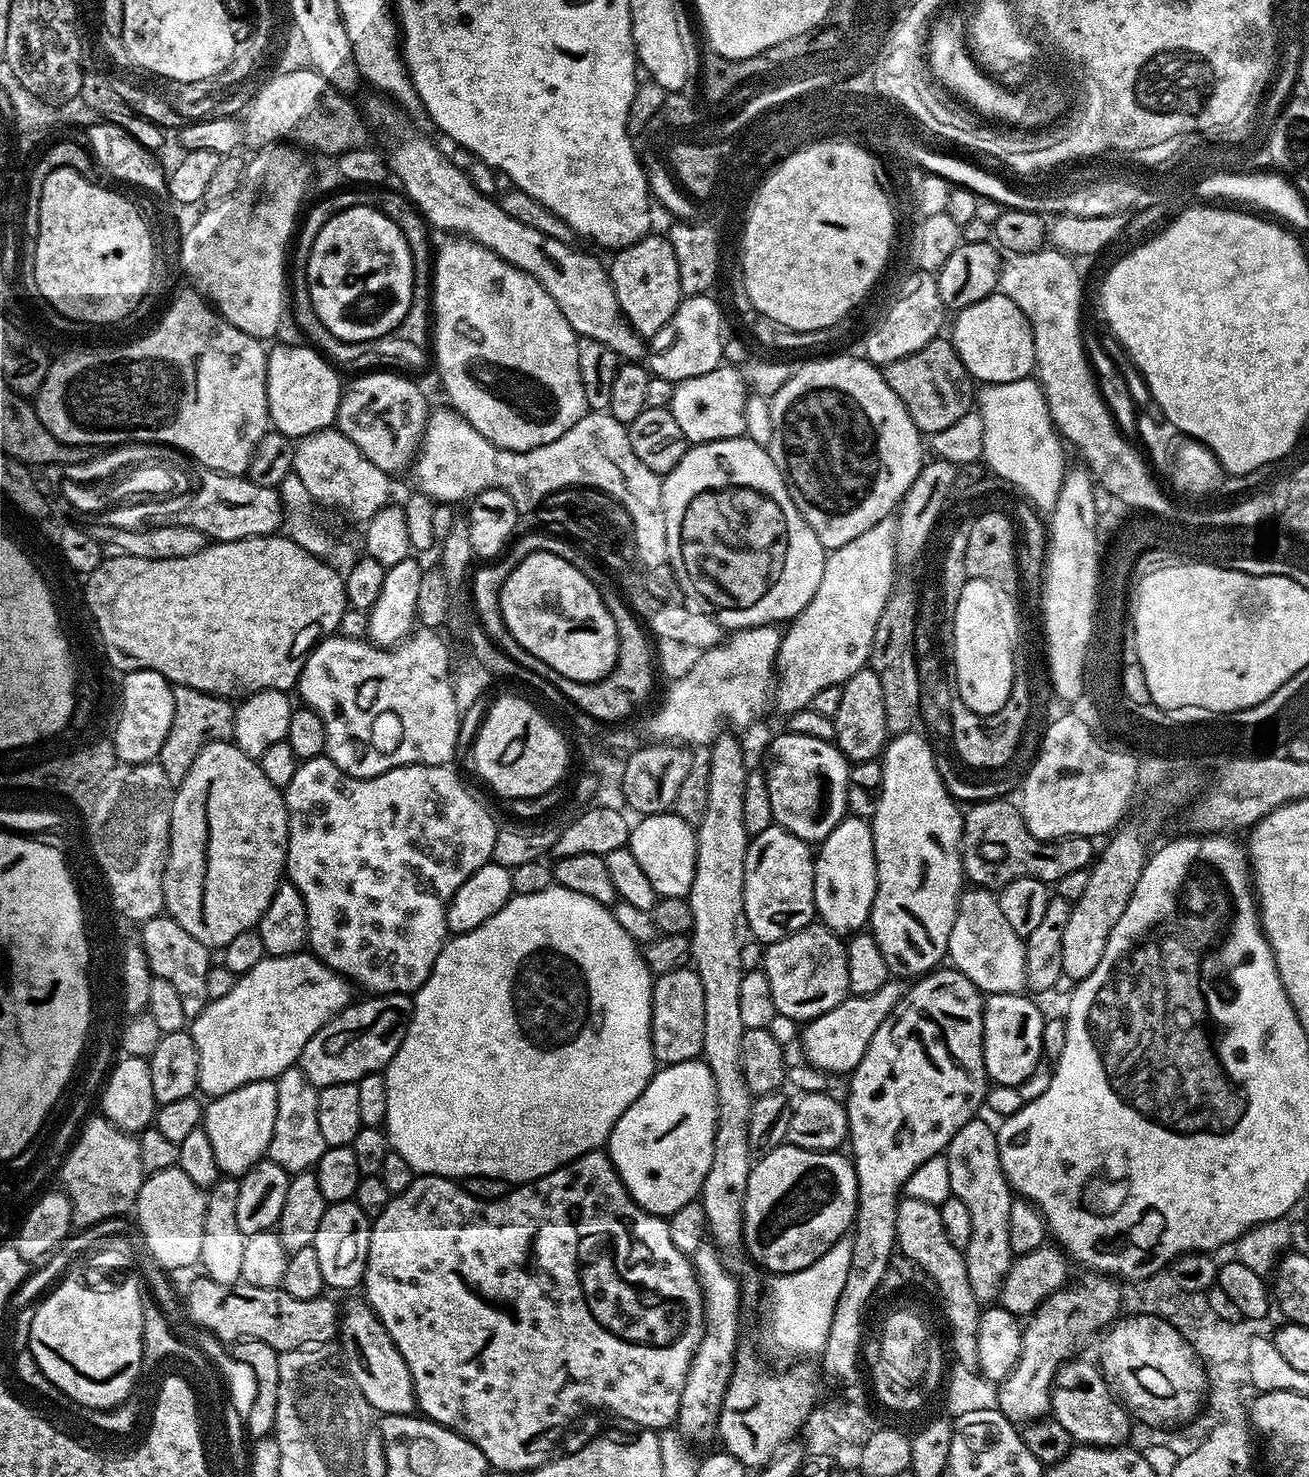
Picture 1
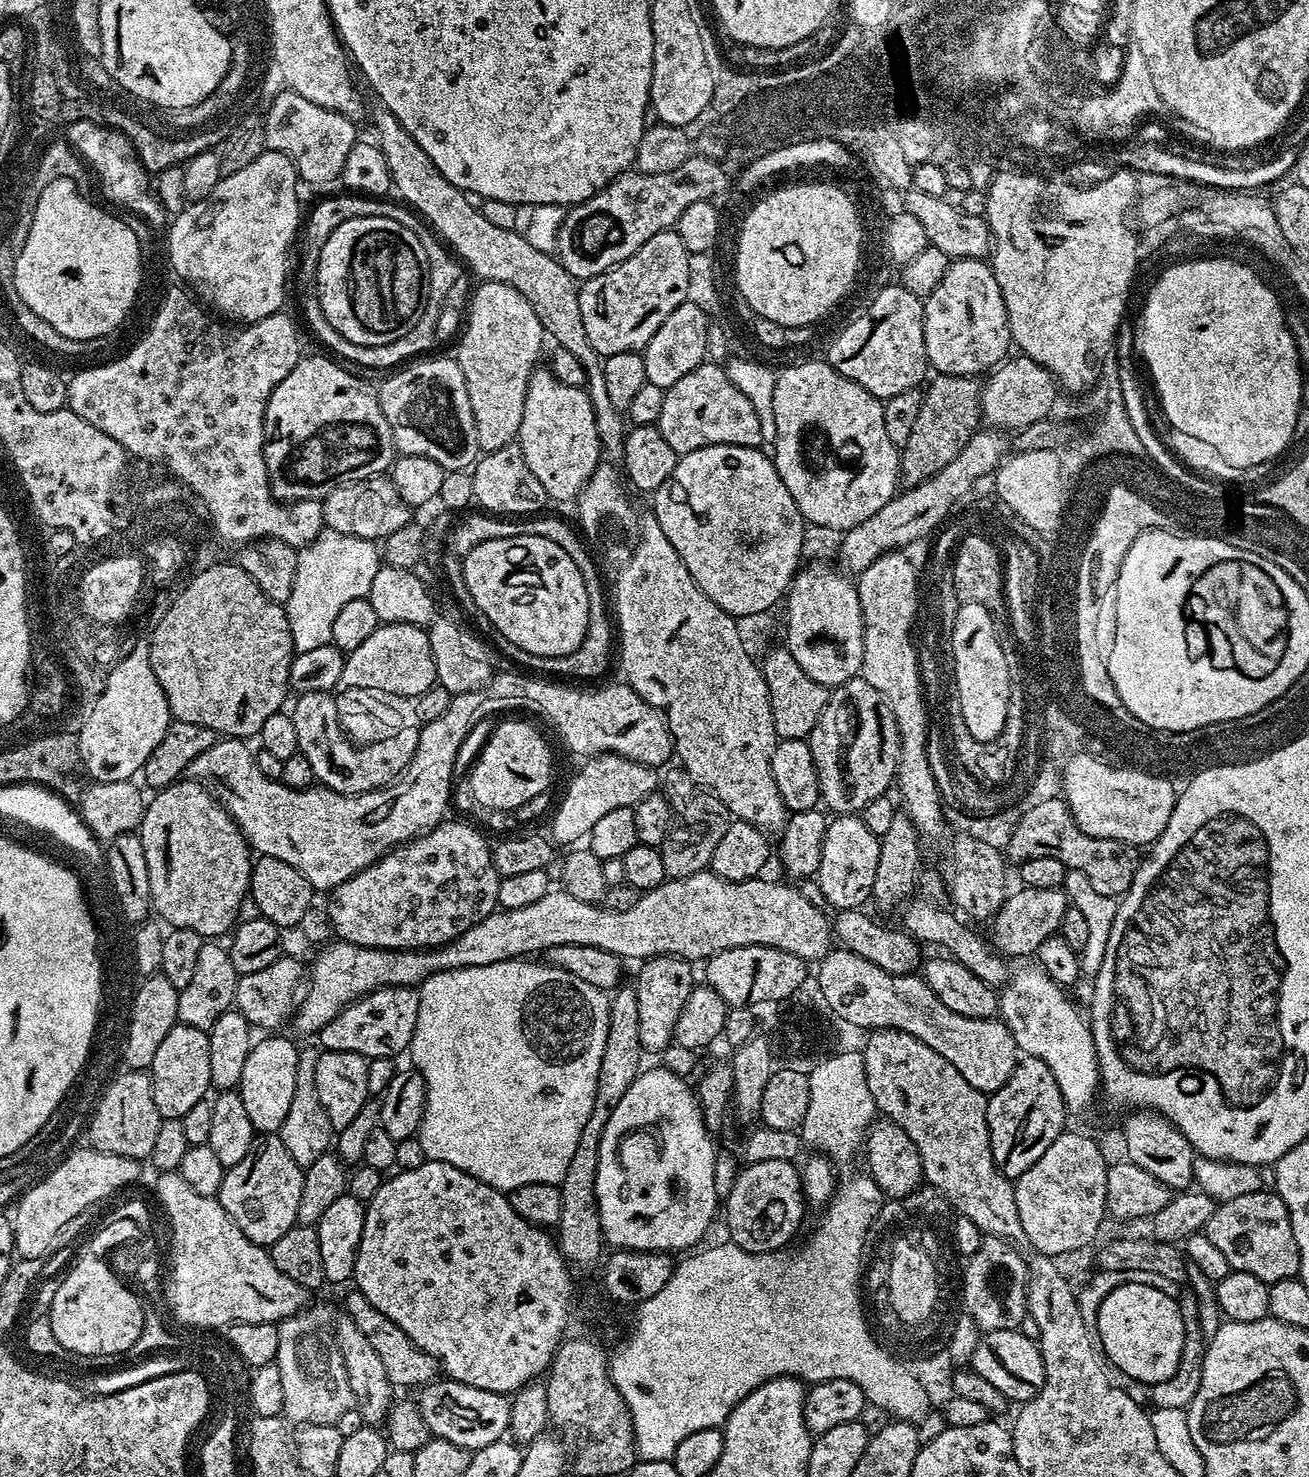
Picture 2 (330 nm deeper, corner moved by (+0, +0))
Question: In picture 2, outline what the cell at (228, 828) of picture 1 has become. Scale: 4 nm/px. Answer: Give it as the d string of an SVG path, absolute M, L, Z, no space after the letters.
M181 778L167 788L159 789L153 796L156 797L147 801L138 835L142 842L142 854L146 854L155 915L165 925L194 930L205 938L220 938L223 932L231 933L250 892L248 883L252 877L254 856L247 840L232 821L232 815L197 780Z

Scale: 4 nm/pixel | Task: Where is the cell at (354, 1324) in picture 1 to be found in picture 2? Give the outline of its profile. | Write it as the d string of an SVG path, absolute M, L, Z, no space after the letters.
M437 1378L419 1389L418 1403L422 1418L426 1418L426 1426L432 1431L433 1437L454 1442L454 1446L475 1450L490 1446L490 1442L498 1442L509 1435L512 1402L503 1392L478 1390L478 1386Z

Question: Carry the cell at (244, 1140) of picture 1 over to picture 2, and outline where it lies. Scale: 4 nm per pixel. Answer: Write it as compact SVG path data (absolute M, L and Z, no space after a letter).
M268 1034L265 1040L257 1039L253 1043L250 1054L246 1058L246 1066L242 1066L242 1078L238 1089L242 1103L246 1105L246 1114L250 1117L253 1129L260 1134L279 1133L282 1122L286 1122L286 1113L290 1110L290 1101L294 1098L294 1081L298 1075L298 1058L300 1048L292 1045L280 1034Z

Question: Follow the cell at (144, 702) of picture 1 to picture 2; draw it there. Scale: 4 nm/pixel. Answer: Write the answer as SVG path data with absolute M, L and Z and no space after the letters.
M138 647L131 659L124 661L112 675L108 692L100 700L99 708L84 728L84 759L96 774L95 783L132 780L143 769L146 758L154 754L154 746L162 742L170 723L168 703L154 678L150 658L144 647Z

